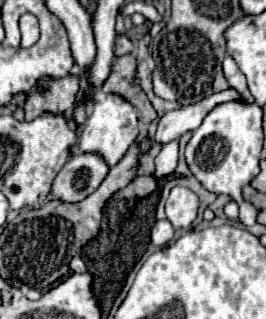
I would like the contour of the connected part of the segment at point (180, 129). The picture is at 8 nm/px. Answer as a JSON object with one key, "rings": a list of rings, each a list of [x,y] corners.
{"rings":[[[227,89],[227,91],[221,91],[221,93],[209,95],[209,97],[201,99],[199,103],[193,103],[193,105],[187,105],[187,107],[181,107],[181,109],[167,111],[161,117],[159,125],[157,125],[155,137],[153,139],[143,139],[139,143],[141,155],[147,153],[151,149],[151,145],[155,145],[155,143],[165,145],[169,141],[175,141],[177,137],[181,137],[187,131],[195,131],[203,123],[203,119],[207,117],[209,111],[213,111],[221,103],[237,101],[237,99],[239,99],[239,93],[235,89]]]}

